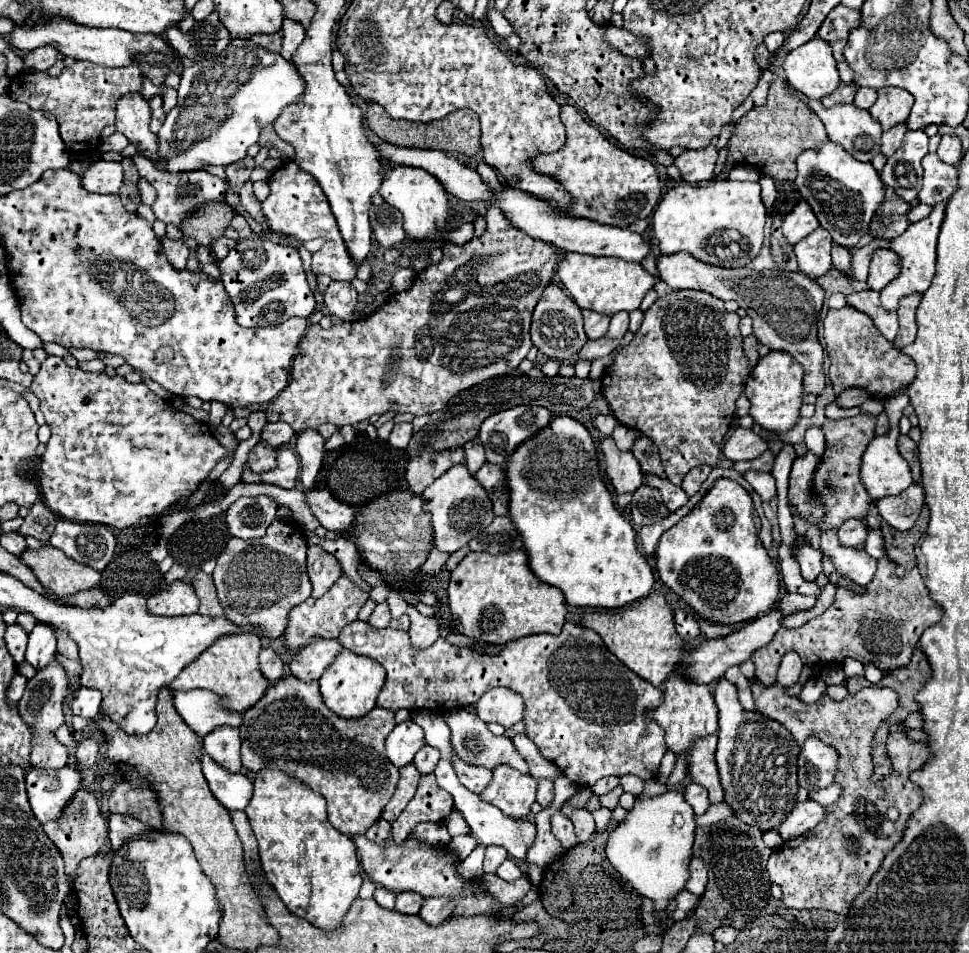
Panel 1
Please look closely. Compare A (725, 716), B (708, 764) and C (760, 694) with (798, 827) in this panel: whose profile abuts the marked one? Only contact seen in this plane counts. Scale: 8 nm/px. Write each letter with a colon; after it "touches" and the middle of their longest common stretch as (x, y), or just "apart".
A: touches (786, 814)
B: apart
C: touches (810, 828)

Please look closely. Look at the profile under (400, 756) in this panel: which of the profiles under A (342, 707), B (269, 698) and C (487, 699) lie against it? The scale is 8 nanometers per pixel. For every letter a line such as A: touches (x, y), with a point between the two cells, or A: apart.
A: apart
B: touches (385, 748)
C: apart

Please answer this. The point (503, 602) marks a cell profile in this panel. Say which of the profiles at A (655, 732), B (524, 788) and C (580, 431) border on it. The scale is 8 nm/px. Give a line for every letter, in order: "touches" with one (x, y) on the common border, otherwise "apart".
A: touches (538, 634)
B: apart
C: touches (541, 580)

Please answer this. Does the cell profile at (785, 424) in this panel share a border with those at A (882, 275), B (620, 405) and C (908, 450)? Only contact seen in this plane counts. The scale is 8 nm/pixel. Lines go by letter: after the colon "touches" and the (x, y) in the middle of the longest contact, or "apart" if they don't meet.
A: apart
B: touches (745, 381)
C: apart

